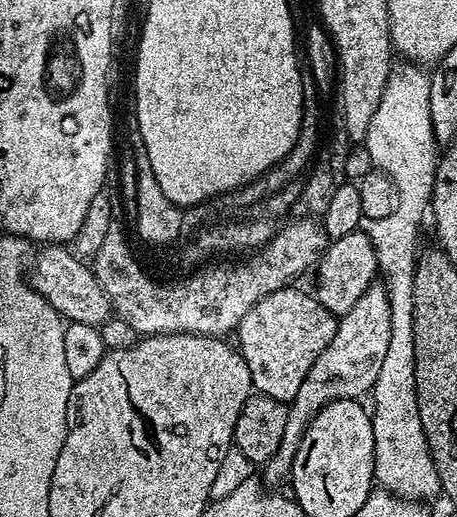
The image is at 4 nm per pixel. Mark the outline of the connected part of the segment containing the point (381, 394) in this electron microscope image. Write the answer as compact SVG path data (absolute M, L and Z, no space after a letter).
M399 61L399 64L396 62L388 70L387 78L383 81L383 92L379 95L379 104L369 121L365 140L368 157L375 162L372 164L379 171L388 176L394 187L394 194L397 196L391 215L380 219L367 219L365 223L365 233L375 246L375 256L379 262L378 270L385 282L391 314L389 350L385 352L385 361L381 364L381 373L377 373L377 381L373 388L375 411L373 407L371 424L375 438L375 479L382 488L413 501L422 500L421 497L425 495L438 496L441 491L431 450L425 437L425 429L421 425L415 388L415 342L413 341L413 281L417 262L415 242L419 239L418 223L422 221L423 214L425 216L428 214L429 204L432 202L437 164L437 155L431 152L431 143L436 142L429 113L431 84L428 76L426 74L423 76L418 70L422 71L411 61Z

